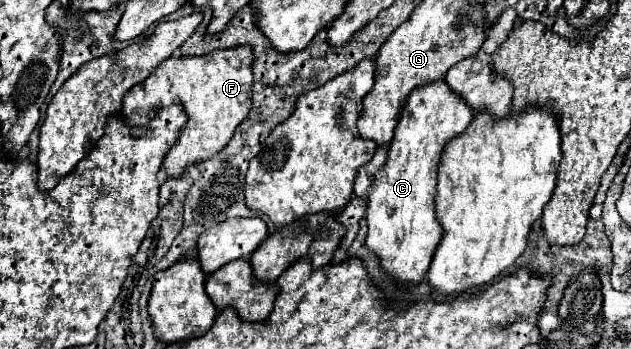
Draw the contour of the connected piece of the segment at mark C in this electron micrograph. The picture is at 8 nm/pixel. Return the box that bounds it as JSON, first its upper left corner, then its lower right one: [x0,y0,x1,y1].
[366,81,474,289]

